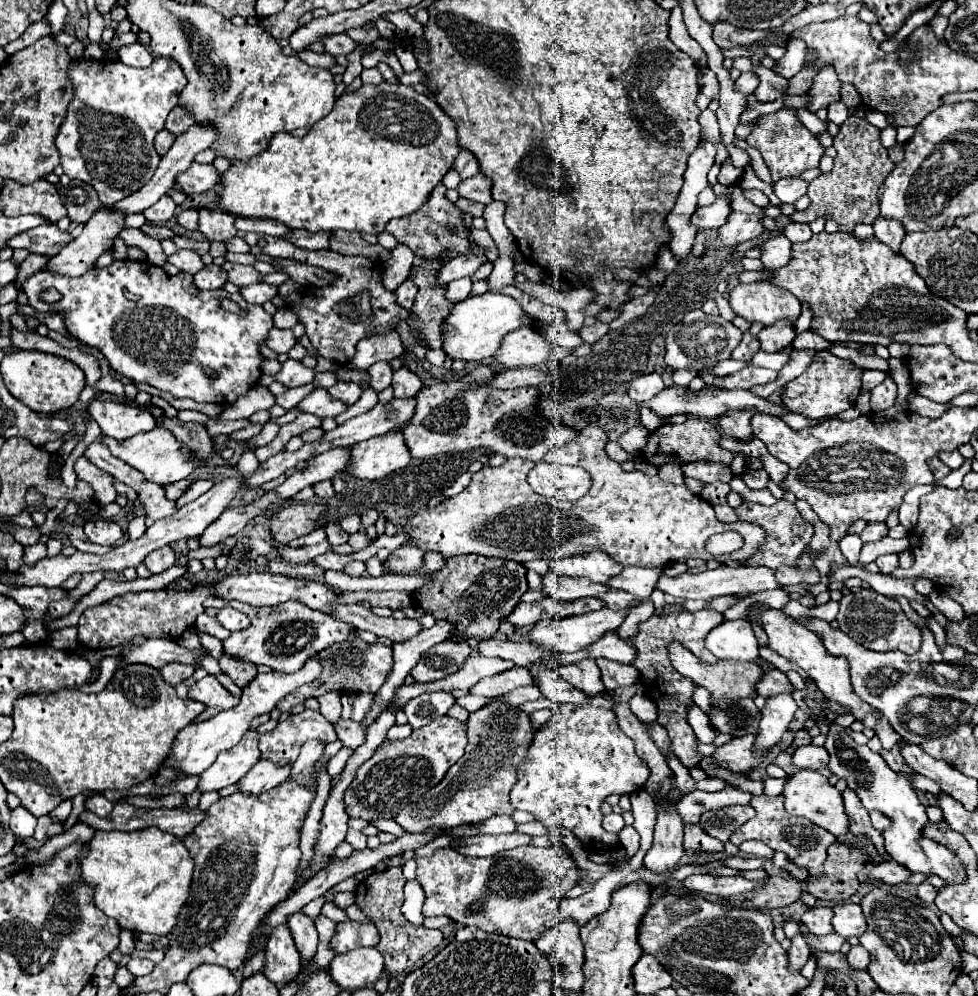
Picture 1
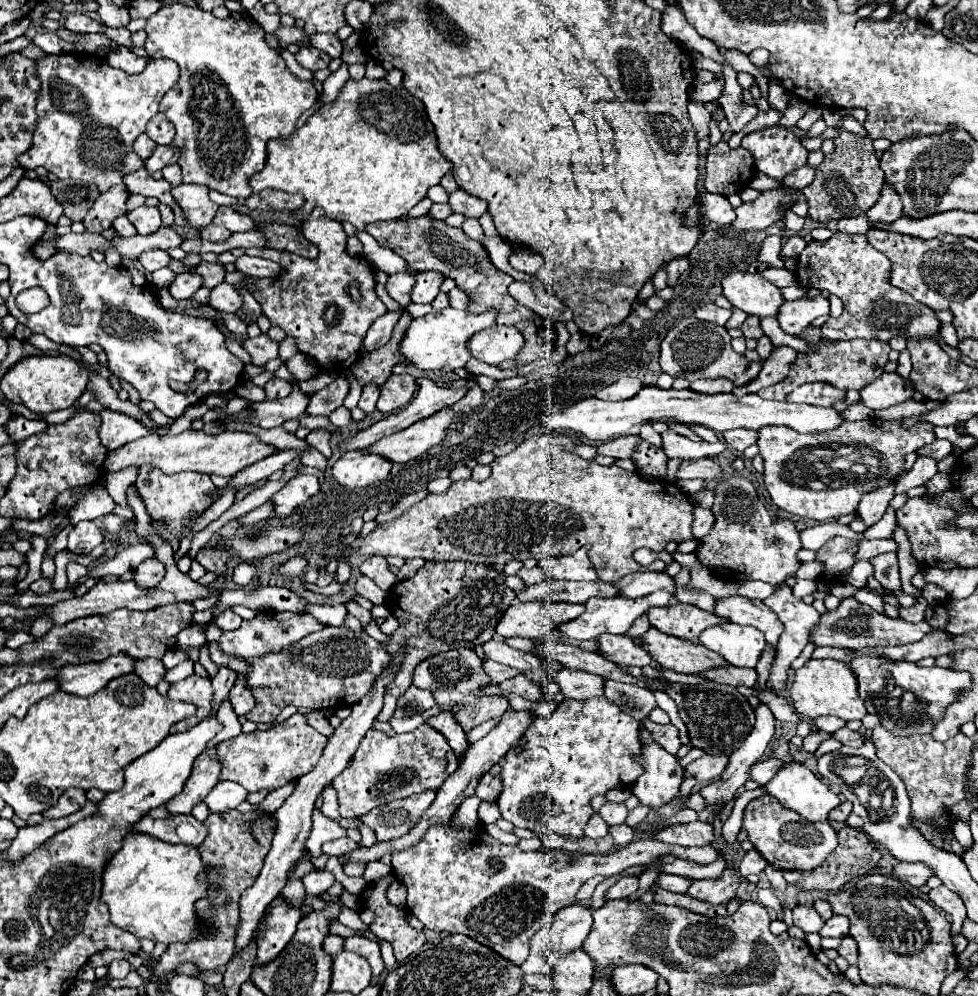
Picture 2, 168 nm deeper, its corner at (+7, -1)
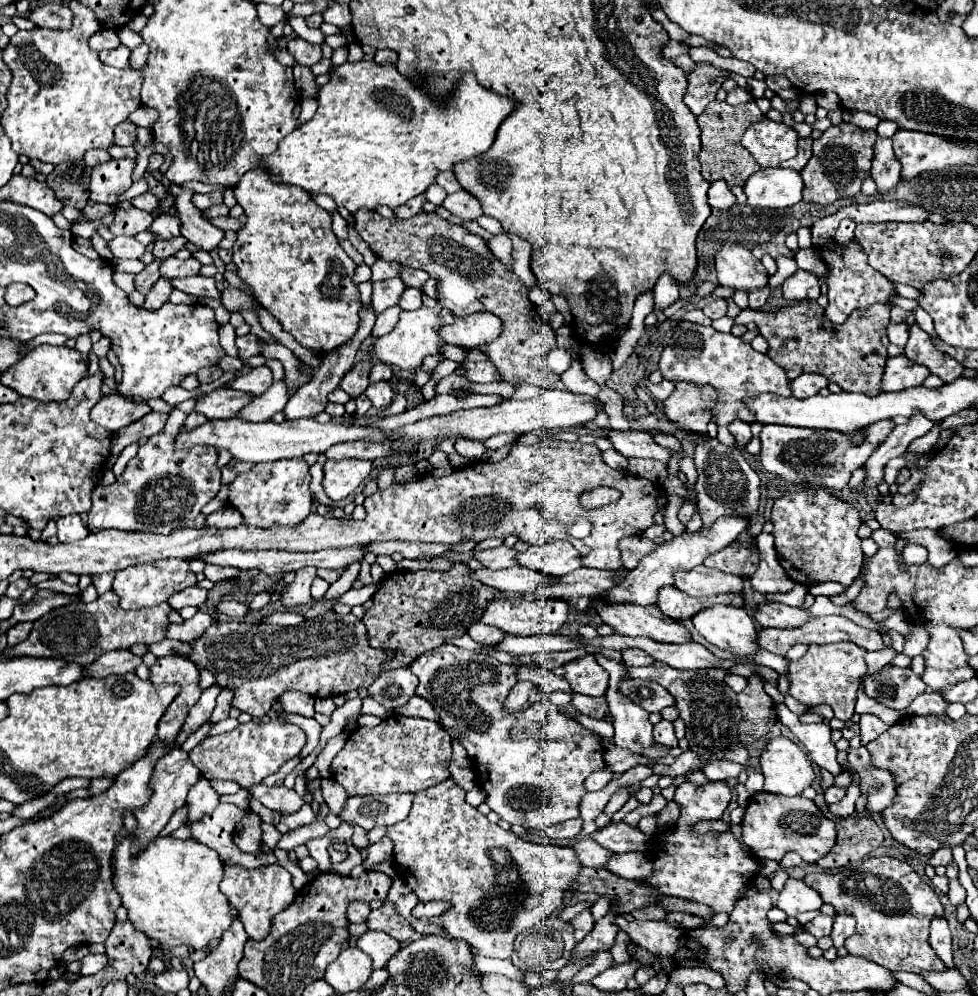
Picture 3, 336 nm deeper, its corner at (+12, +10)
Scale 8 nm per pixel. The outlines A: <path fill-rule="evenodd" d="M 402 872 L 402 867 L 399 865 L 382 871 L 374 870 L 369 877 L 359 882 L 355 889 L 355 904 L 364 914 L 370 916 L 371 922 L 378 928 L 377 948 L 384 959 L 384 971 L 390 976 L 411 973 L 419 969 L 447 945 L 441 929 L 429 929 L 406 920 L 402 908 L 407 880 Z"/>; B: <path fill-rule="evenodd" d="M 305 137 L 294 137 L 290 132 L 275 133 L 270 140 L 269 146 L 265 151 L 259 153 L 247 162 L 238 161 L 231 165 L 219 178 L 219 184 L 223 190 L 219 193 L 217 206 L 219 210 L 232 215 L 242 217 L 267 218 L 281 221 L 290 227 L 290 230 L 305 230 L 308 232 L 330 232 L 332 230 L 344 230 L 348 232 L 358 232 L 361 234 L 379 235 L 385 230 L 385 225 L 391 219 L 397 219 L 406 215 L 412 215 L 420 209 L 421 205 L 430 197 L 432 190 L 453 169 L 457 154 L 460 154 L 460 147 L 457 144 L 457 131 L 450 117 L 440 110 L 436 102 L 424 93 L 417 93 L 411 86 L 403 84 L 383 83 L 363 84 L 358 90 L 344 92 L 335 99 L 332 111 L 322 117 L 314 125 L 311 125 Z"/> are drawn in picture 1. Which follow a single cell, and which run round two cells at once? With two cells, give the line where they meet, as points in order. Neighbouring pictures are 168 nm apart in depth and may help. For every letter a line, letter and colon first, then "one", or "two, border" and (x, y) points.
A: one
B: one

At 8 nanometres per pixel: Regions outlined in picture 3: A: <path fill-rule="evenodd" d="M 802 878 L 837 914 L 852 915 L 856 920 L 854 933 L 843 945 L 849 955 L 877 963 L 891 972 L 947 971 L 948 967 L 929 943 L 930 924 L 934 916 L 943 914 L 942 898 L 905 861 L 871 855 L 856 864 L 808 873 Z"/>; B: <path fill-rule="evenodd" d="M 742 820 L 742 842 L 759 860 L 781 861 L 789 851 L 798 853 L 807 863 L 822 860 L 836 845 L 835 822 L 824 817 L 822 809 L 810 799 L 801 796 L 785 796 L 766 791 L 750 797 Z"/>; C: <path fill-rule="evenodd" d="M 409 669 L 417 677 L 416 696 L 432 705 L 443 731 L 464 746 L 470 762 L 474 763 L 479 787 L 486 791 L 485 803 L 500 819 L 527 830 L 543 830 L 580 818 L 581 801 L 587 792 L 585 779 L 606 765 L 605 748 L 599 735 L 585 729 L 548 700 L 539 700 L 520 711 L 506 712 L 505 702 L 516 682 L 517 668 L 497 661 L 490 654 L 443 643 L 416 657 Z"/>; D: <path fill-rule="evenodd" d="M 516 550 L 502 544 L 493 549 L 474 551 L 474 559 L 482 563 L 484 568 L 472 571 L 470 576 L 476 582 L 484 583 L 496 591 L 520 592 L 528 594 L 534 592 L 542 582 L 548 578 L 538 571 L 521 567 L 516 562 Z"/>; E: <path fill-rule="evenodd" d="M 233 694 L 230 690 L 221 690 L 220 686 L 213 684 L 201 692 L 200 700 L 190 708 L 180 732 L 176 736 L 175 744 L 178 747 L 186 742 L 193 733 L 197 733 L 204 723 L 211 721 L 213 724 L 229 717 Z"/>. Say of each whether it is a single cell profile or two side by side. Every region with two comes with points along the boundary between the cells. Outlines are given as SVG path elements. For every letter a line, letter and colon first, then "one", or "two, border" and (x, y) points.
A: one
B: one
C: one
D: two, border (517, 565), (514, 564), (495, 570), (484, 568)
E: two, border (221, 690), (215, 699), (209, 719)

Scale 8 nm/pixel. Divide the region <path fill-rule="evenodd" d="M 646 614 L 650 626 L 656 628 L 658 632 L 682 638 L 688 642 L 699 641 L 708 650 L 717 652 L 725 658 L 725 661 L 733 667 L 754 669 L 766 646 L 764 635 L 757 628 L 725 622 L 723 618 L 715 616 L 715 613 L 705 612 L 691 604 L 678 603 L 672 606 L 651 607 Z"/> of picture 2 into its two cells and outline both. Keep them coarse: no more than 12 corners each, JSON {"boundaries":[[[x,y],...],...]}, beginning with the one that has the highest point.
{"boundaries":[[[686,603],[651,607],[658,632],[695,643],[725,623]],[[734,622],[698,641],[731,666],[755,668],[766,646],[760,630]]]}

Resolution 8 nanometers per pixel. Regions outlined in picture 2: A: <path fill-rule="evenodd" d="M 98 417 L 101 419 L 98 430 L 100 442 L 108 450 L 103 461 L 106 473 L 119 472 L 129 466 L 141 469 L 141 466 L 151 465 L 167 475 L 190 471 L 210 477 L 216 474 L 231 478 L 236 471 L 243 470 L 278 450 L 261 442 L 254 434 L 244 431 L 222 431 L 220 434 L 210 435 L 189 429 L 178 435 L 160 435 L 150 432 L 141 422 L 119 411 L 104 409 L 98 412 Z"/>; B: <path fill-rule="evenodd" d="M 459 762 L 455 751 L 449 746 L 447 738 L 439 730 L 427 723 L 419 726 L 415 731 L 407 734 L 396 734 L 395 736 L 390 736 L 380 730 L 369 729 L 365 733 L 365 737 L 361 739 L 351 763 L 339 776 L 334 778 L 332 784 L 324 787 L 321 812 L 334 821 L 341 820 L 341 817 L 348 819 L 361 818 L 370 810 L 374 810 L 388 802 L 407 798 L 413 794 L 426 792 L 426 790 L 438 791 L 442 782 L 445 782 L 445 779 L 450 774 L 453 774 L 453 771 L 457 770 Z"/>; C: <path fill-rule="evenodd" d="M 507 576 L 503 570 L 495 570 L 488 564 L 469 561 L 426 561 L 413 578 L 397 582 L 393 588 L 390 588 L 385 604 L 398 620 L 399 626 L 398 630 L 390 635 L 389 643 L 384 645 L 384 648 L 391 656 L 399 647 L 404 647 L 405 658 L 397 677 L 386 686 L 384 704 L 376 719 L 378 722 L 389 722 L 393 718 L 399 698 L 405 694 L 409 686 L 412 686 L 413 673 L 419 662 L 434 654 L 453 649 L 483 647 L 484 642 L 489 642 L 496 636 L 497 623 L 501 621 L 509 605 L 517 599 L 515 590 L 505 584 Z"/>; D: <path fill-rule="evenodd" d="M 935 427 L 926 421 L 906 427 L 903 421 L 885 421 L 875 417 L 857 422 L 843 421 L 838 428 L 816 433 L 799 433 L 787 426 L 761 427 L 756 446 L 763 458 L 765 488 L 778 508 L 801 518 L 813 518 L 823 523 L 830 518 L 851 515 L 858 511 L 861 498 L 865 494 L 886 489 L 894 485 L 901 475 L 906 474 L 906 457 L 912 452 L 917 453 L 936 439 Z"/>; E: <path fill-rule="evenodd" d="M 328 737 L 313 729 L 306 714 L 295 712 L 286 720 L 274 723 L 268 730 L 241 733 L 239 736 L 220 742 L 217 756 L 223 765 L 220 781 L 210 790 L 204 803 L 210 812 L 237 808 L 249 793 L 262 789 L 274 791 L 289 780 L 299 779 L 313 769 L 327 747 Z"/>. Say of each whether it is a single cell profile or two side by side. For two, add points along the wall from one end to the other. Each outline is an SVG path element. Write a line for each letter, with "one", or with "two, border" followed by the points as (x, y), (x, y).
A: two, border (150, 432), (129, 441), (108, 451)
B: two, border (332, 784), (337, 797), (338, 812), (341, 816)
C: one
D: one
E: two, border (220, 781), (222, 779), (238, 781), (250, 792)

